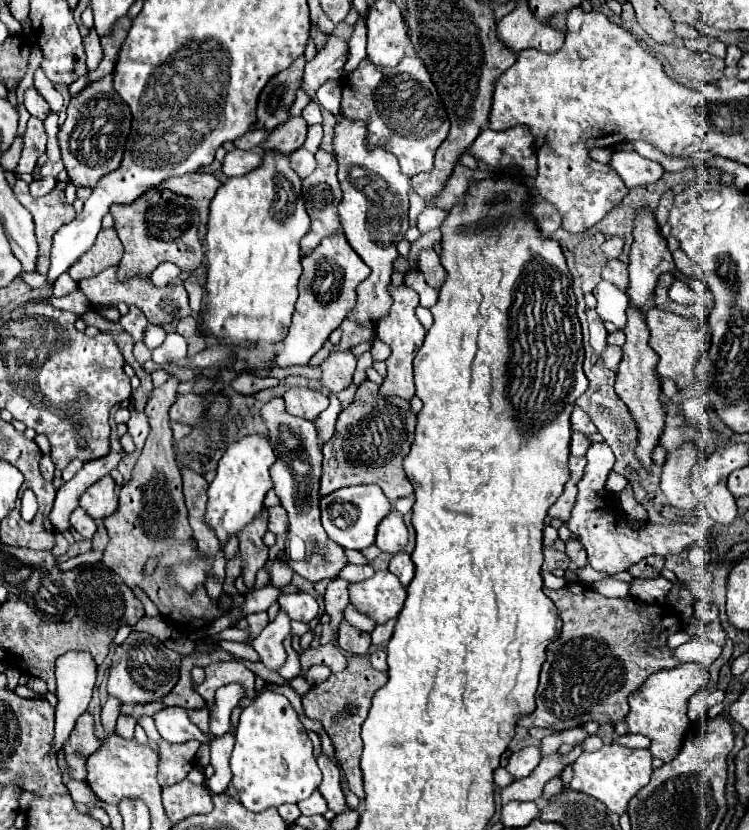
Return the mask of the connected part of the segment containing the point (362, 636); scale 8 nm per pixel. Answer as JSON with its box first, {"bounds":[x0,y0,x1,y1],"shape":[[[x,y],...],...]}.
{"bounds":[337,619,372,654],"shape":[[[344,619],[338,627],[338,634],[340,636],[338,636],[337,642],[342,650],[352,652],[352,654],[368,654],[368,648],[372,644],[370,634],[350,628],[350,625]]]}

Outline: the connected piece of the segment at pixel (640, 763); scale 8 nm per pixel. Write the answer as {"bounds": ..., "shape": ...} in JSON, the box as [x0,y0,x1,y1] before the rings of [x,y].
{"bounds":[570,740,654,814],"shape":[[[616,740],[610,744],[604,744],[596,752],[584,752],[572,764],[572,770],[574,770],[574,776],[572,776],[570,788],[600,800],[608,810],[616,814],[626,812],[632,796],[636,796],[636,792],[650,782],[650,776],[654,772],[652,754],[648,750],[632,750],[632,748],[618,744]]]}

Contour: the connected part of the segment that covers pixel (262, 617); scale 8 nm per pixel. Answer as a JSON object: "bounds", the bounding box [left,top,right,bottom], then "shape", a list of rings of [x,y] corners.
{"bounds":[246,612,268,646],"shape":[[[266,612],[250,614],[246,620],[248,620],[248,628],[246,628],[246,632],[250,634],[250,638],[246,640],[246,644],[250,646],[250,644],[252,644],[252,640],[256,638],[256,634],[260,634],[260,630],[268,624],[268,614],[266,614]]]}

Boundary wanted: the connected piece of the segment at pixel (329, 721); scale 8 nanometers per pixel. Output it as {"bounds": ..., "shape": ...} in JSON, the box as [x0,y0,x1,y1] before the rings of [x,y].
{"bounds":[302,656,388,800],"shape":[[[350,656],[348,664],[346,664],[346,668],[342,672],[330,674],[328,680],[324,680],[322,684],[312,686],[312,690],[306,696],[302,696],[306,716],[312,718],[312,720],[320,720],[324,724],[324,730],[326,730],[326,734],[330,736],[330,740],[334,744],[336,758],[338,758],[342,770],[348,776],[350,790],[360,800],[364,800],[362,770],[360,770],[360,756],[362,756],[360,726],[366,720],[366,714],[368,714],[370,700],[372,700],[374,692],[378,688],[382,688],[386,682],[388,682],[388,676],[384,672],[374,670],[366,656]]]}

